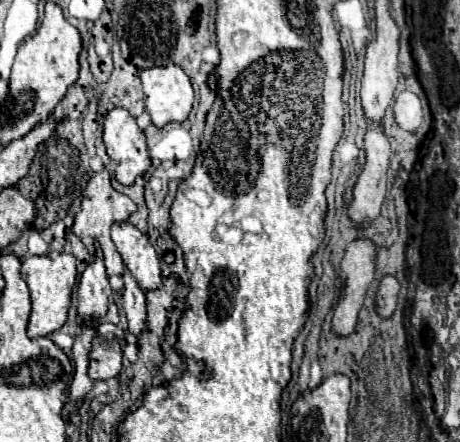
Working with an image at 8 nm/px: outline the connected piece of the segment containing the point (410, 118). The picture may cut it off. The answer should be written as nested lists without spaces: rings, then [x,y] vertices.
[[[409,91],[399,93],[395,107],[393,107],[397,125],[405,131],[415,131],[421,125],[421,117],[423,117],[423,113],[419,113],[419,109],[421,109],[421,103],[415,93],[409,93]]]

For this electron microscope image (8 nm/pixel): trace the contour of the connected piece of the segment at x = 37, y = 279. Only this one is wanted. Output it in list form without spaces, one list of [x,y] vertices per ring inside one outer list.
[[[67,253],[57,255],[39,255],[39,257],[27,257],[21,267],[21,277],[25,279],[29,291],[31,291],[31,317],[27,325],[27,335],[31,339],[45,337],[59,329],[67,321],[67,311],[71,305],[71,291],[77,283],[77,269],[75,269],[75,257]]]

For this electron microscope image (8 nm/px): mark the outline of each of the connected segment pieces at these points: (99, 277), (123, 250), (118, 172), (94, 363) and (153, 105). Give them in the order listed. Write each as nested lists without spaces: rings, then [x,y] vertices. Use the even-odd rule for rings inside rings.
[[[95,243],[95,255],[87,263],[87,269],[83,271],[79,281],[77,311],[81,319],[85,317],[101,319],[107,313],[109,297],[111,297],[111,287],[103,265],[103,253],[101,253],[101,247]]]
[[[117,221],[111,227],[111,239],[123,257],[125,267],[131,271],[135,281],[145,289],[155,289],[161,285],[161,269],[155,247],[149,243],[147,235],[141,233],[129,221]]]
[[[115,107],[107,113],[103,141],[107,155],[115,165],[115,177],[121,185],[131,185],[149,169],[151,159],[147,153],[145,133],[137,127],[127,109]]]
[[[99,323],[91,341],[89,353],[89,377],[111,379],[121,371],[125,333],[113,323]]]
[[[161,65],[141,71],[145,109],[153,125],[163,127],[171,121],[187,119],[193,105],[193,87],[179,65]]]

